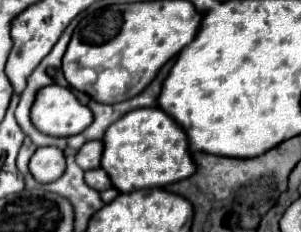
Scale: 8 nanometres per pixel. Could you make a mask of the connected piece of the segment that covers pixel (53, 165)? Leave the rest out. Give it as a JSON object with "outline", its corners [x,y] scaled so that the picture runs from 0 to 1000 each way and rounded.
{"outline":[[[130,634],[96,694],[96,737],[130,789],[176,789],[216,737],[209,651],[189,634]]]}

